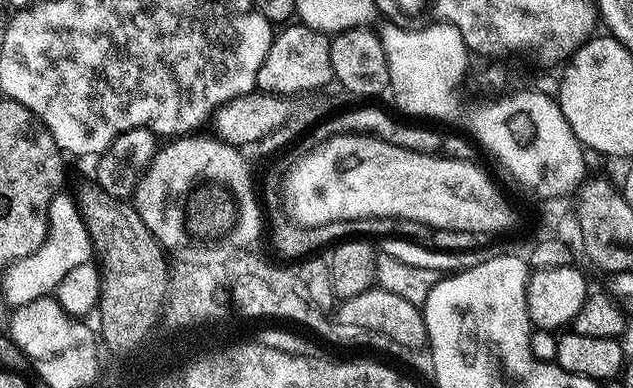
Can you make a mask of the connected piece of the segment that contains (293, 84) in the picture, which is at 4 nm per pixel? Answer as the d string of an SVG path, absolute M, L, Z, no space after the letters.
M287 24L271 39L271 47L265 56L265 64L257 72L256 87L264 94L292 96L319 92L322 86L332 85L333 75L329 48L331 38L321 30L314 30L302 24Z

